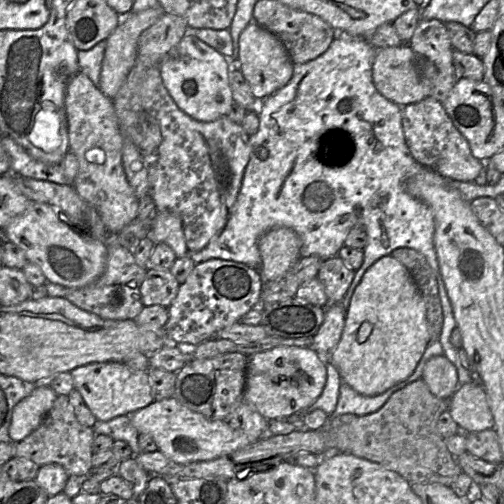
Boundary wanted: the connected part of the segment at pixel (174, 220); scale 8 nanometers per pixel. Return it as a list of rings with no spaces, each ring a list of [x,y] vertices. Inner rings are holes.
[[[158,211],[148,237],[156,244],[166,243],[177,258],[188,255],[182,220],[176,213]]]

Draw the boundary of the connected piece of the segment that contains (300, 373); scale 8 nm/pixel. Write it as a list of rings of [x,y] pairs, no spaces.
[[[279,346],[248,357],[244,401],[266,420],[285,419],[312,405],[327,380],[324,358],[310,348]]]

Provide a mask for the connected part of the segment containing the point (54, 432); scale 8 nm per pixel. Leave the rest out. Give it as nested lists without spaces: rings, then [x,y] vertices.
[[[58,395],[39,427],[23,440],[14,443],[14,456],[31,459],[38,466],[57,463],[70,475],[81,476],[92,468],[93,427],[79,423],[67,395]]]

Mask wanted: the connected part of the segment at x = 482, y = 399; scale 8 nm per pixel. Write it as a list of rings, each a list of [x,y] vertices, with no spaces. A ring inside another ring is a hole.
[[[471,381],[459,387],[449,399],[449,413],[469,433],[493,429],[494,419],[484,389]]]

